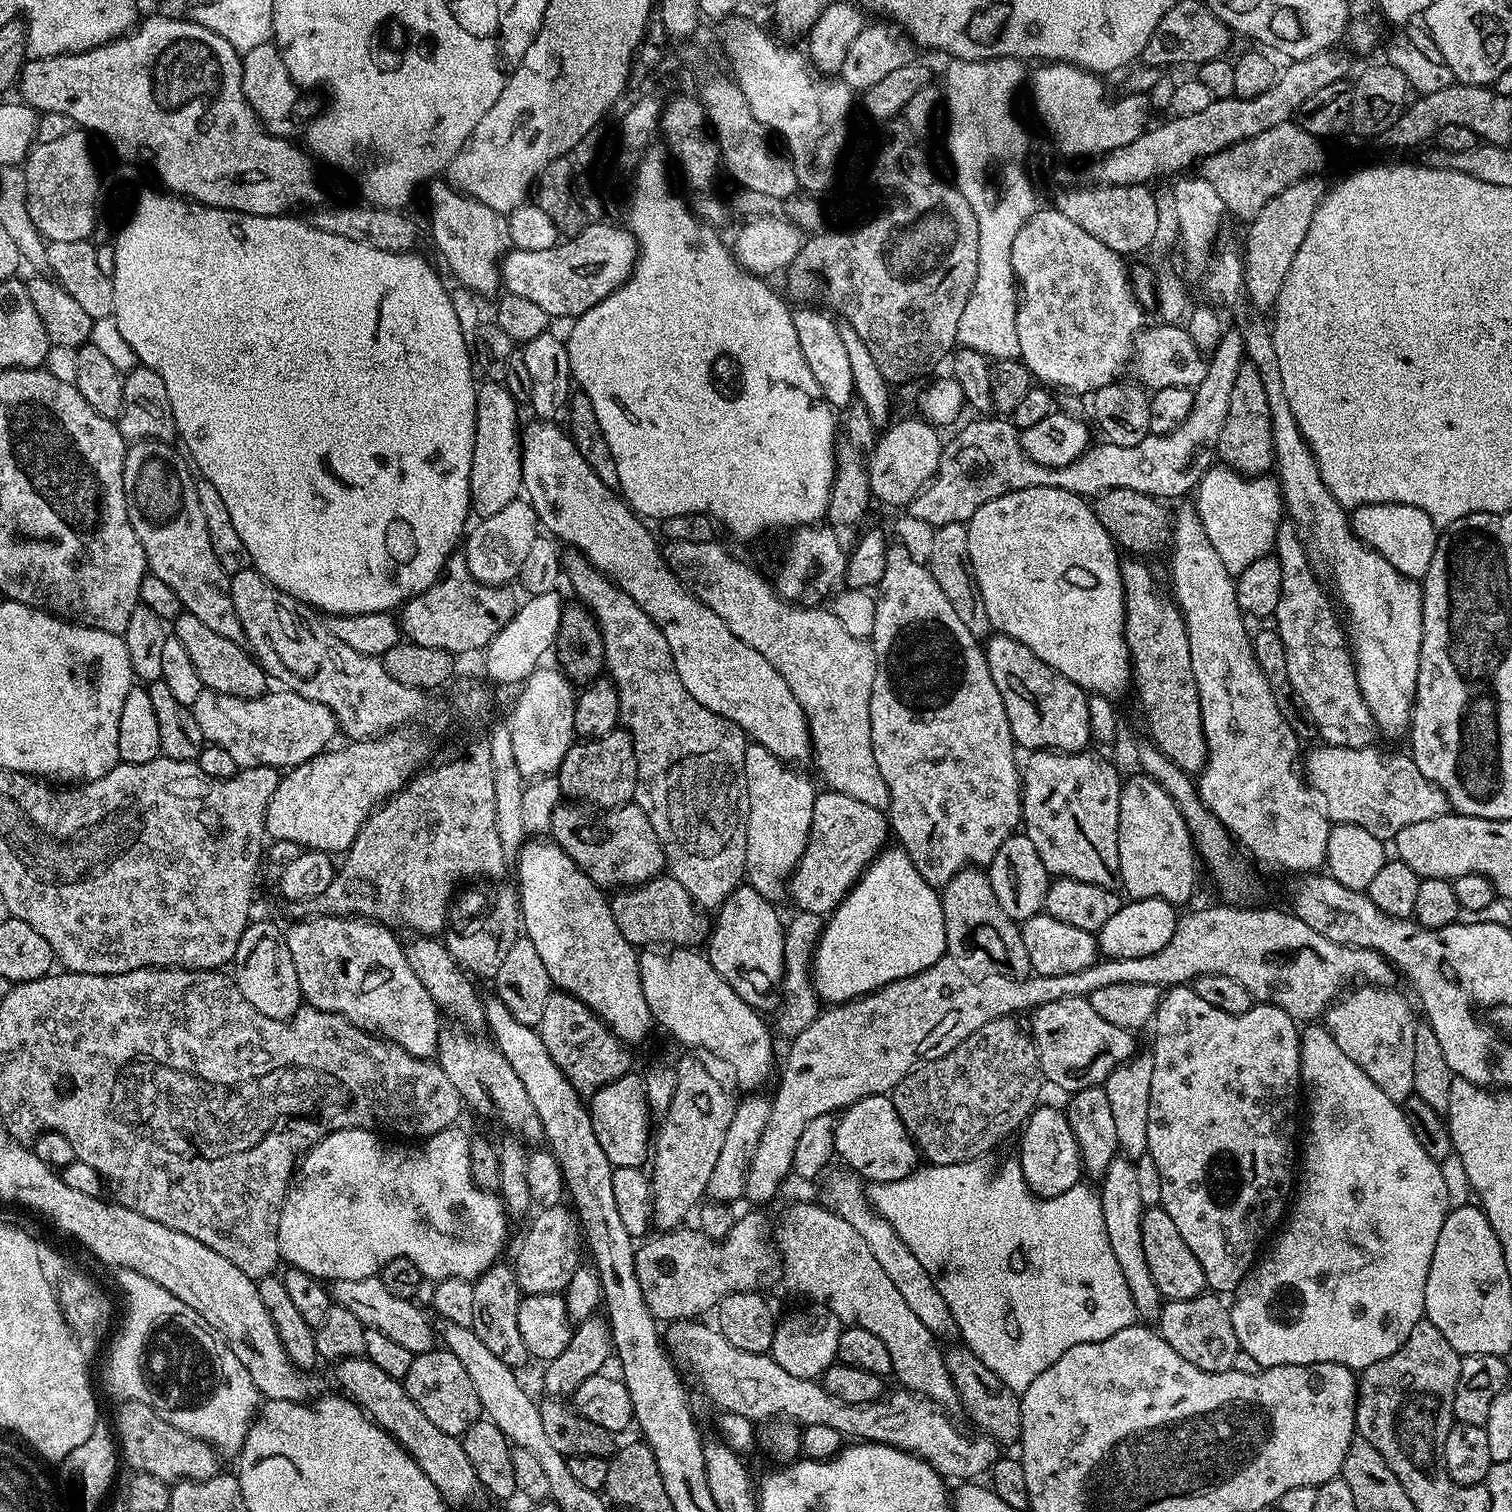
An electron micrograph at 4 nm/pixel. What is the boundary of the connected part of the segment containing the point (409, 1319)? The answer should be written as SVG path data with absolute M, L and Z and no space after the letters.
M379 1275L331 1281L330 1300L335 1307L350 1310L350 1314L354 1314L354 1318L358 1318L358 1322L362 1322L365 1328L386 1334L386 1338L398 1342L398 1346L406 1346L406 1350L414 1354L433 1351L432 1328L427 1318L415 1308L412 1300L394 1298L394 1294L382 1286Z

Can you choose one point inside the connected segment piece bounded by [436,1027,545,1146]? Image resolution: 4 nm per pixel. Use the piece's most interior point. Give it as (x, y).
(484, 1080)

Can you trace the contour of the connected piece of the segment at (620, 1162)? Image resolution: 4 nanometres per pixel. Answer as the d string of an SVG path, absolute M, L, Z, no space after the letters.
M629 1074L602 1086L590 1097L590 1111L594 1138L598 1138L598 1146L602 1146L602 1154L606 1154L613 1168L643 1169L650 1156L650 1109L643 1079Z

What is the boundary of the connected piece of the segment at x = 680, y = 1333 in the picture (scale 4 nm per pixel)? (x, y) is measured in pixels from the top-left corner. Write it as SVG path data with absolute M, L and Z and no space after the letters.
M691 1319L669 1323L666 1347L677 1365L692 1368L709 1398L724 1412L742 1414L753 1422L772 1422L780 1418L776 1416L785 1416L797 1420L800 1426L830 1426L860 1442L888 1444L911 1452L949 1481L975 1481L998 1459L997 1441L983 1434L967 1436L945 1409L924 1396L907 1390L889 1391L869 1404L847 1404L830 1395L823 1383L788 1374L771 1355L738 1350L715 1327L707 1328L700 1323L704 1322Z

